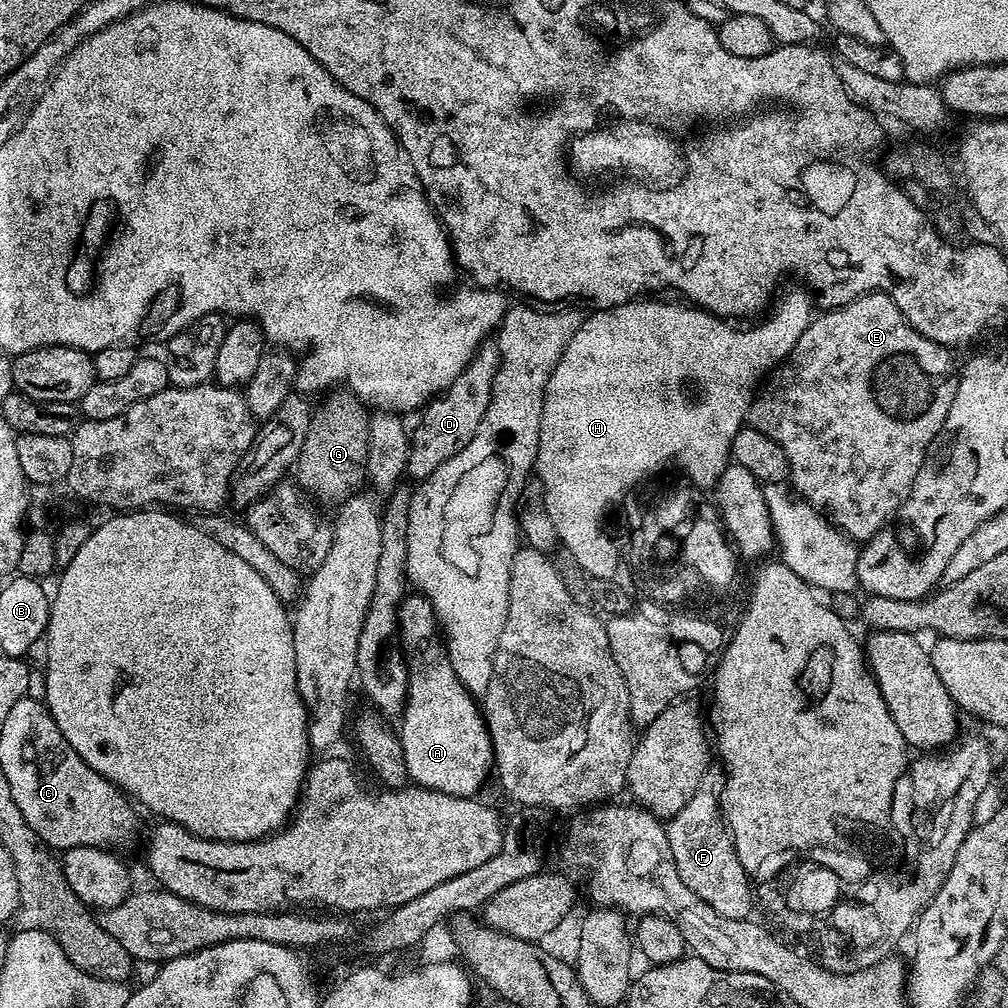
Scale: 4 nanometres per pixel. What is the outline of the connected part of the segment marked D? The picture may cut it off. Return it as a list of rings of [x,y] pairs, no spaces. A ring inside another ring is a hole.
[[[485,343],[476,351],[472,361],[465,366],[462,374],[454,378],[454,382],[445,392],[440,393],[435,400],[431,401],[423,409],[424,417],[420,425],[410,432],[410,443],[408,445],[408,471],[407,475],[413,481],[425,480],[442,462],[454,458],[474,438],[482,418],[486,414],[489,402],[492,401],[492,383],[496,377],[496,367],[500,365],[500,352],[495,343]]]

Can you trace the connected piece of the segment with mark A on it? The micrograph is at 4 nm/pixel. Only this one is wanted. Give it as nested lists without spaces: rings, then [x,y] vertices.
[[[408,594],[401,601],[398,640],[408,666],[408,699],[398,720],[398,735],[402,750],[405,751],[409,781],[413,785],[442,794],[475,797],[476,791],[487,782],[488,772],[490,776],[494,768],[492,739],[477,697],[470,695],[458,674],[454,674],[454,666],[450,662],[448,649],[438,627],[436,612],[425,596]]]

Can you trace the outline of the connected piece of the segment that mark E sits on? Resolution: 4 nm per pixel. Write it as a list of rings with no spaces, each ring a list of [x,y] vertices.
[[[867,292],[864,296],[846,302],[840,308],[821,311],[812,323],[806,326],[794,350],[790,350],[788,357],[780,361],[775,371],[767,377],[763,387],[755,393],[752,405],[748,408],[746,420],[754,430],[761,431],[766,437],[773,439],[785,451],[786,458],[789,460],[790,484],[795,495],[823,513],[844,536],[853,541],[867,542],[873,536],[883,533],[884,523],[896,511],[901,511],[905,496],[913,481],[916,480],[916,475],[919,474],[921,468],[925,467],[927,460],[924,459],[928,456],[928,447],[935,442],[939,432],[945,431],[946,414],[950,414],[958,379],[958,364],[956,368],[952,356],[953,353],[943,344],[918,334],[918,330],[910,327],[902,310],[898,310],[896,303],[885,292]]]

